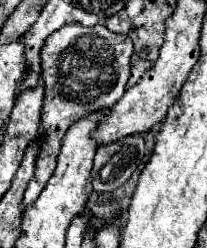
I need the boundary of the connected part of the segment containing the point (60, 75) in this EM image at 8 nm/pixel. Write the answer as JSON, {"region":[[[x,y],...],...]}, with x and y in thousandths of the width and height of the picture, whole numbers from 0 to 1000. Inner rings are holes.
{"region":[[[372,93],[304,101],[246,133],[198,214],[198,319],[217,335],[217,407],[198,456],[198,536],[227,544],[227,577],[169,657],[169,706],[121,770],[111,827],[169,810],[208,770],[208,746],[246,714],[295,609],[304,544],[411,456],[469,440],[527,440],[604,375],[623,319],[623,246],[643,222],[643,173],[614,141],[556,141],[498,101],[401,109]]]}

